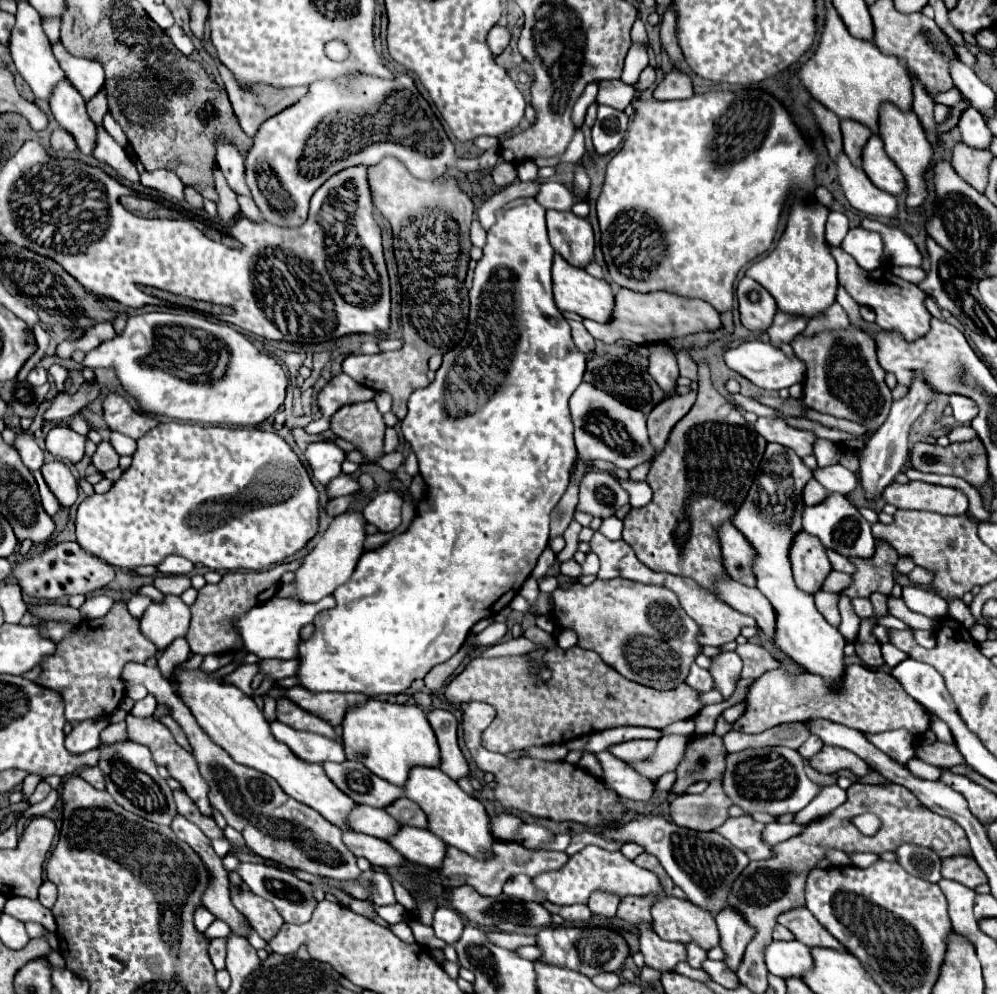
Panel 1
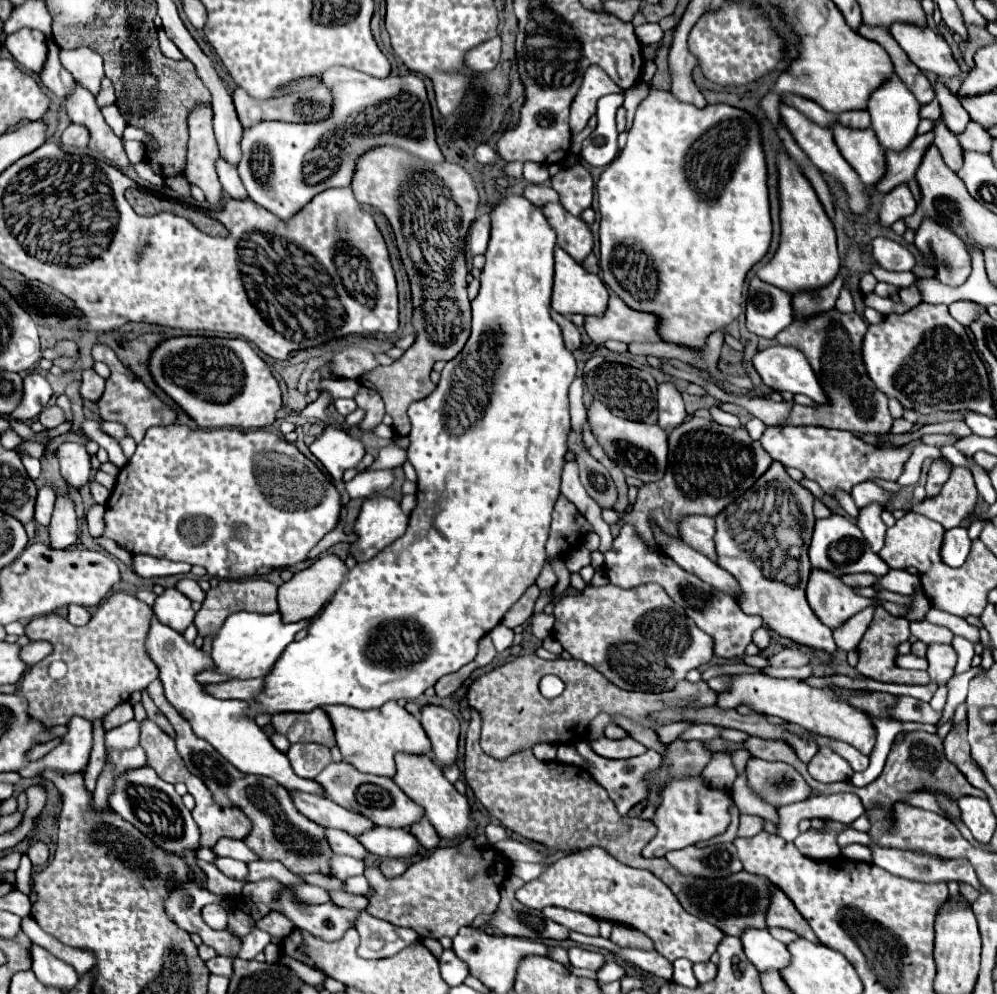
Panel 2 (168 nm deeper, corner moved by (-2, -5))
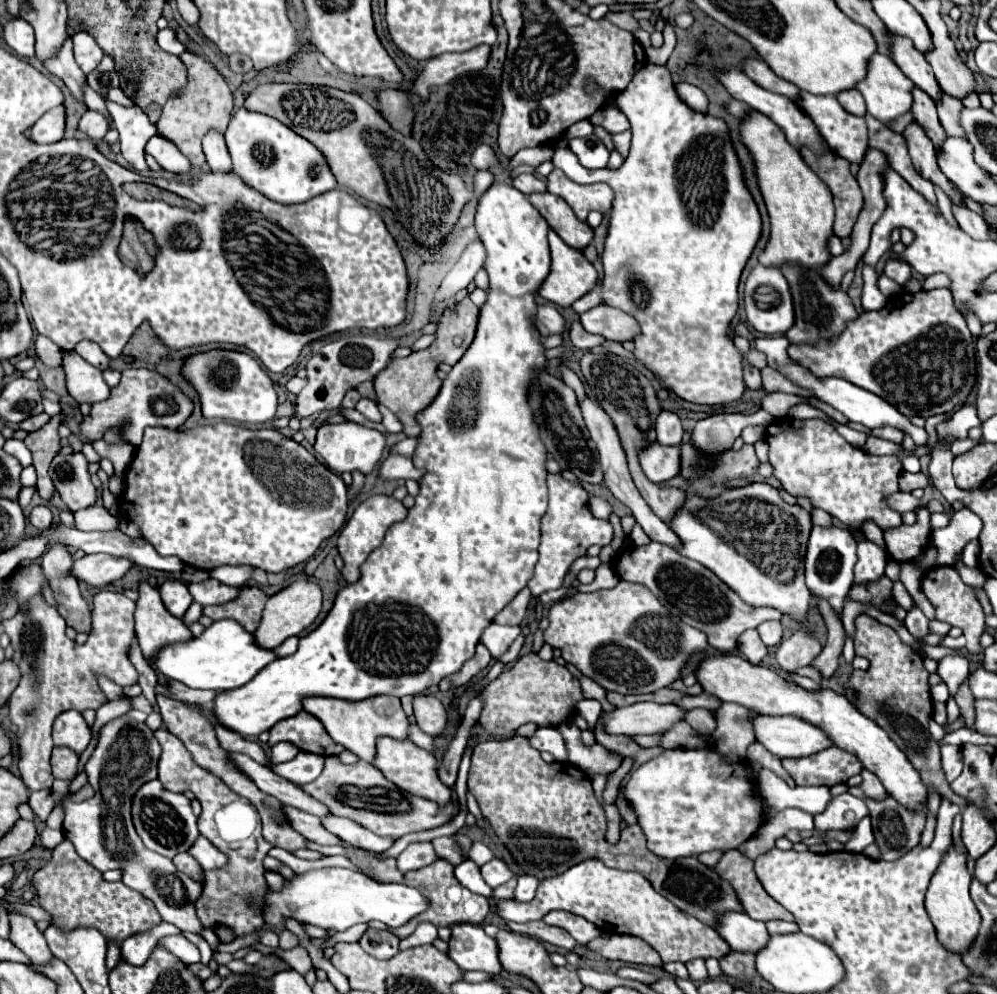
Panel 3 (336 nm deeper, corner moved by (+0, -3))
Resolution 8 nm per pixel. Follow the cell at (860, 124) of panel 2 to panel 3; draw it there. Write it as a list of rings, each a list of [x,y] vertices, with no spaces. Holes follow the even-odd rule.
[[[844,91],[842,95],[838,95],[838,103],[852,115],[858,115],[858,117],[866,115],[864,97],[858,91]]]

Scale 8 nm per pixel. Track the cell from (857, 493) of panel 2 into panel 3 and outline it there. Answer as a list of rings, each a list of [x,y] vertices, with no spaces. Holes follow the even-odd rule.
[[[898,491],[894,495],[888,495],[886,497],[886,505],[898,513],[904,513],[904,511],[916,511],[920,507],[918,499],[910,493],[904,493],[904,491]]]

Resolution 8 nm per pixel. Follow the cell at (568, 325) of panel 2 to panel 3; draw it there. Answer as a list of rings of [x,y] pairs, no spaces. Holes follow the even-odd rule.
[[[540,305],[536,315],[536,327],[542,333],[542,337],[550,335],[562,335],[564,333],[564,319],[552,305]]]

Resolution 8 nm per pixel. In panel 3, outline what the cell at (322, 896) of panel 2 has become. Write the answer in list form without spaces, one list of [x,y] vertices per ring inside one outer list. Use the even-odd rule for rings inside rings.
[[[266,871],[266,881],[268,881],[268,887],[272,891],[282,891],[284,885],[286,885],[286,879],[280,873],[274,873],[274,871]]]

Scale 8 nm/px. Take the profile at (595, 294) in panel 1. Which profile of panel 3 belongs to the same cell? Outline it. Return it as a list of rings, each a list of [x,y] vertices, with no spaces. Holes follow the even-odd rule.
[[[554,231],[548,233],[548,241],[552,251],[552,271],[538,293],[554,305],[570,307],[590,293],[600,283],[600,277],[582,251],[568,247]]]

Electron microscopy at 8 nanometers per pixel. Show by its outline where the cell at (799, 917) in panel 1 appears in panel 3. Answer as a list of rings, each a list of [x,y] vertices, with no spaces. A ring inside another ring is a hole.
[[[726,851],[718,865],[714,867],[718,875],[722,875],[728,883],[734,883],[738,897],[742,899],[742,907],[746,915],[750,915],[756,921],[794,921],[794,915],[784,909],[778,901],[774,901],[766,889],[762,889],[762,883],[758,881],[754,873],[754,863],[744,857],[740,851]]]

